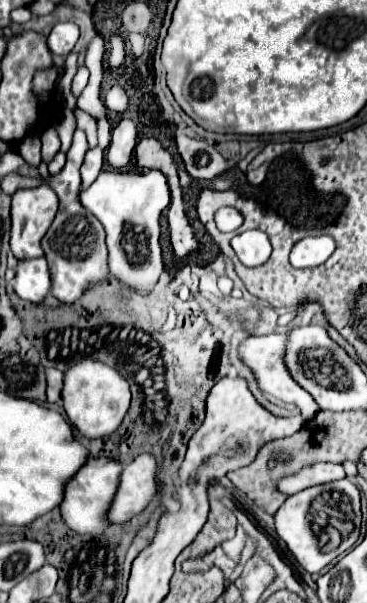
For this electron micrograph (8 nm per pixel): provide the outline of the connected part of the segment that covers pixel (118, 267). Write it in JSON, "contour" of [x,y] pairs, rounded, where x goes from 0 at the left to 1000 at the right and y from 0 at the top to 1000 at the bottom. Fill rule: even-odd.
{"contour":[[[275,282],[270,295],[221,318],[221,338],[281,371],[292,385],[297,448],[346,478],[401,488],[444,448],[433,405],[433,358],[460,342],[455,295],[433,282],[401,289]]]}

